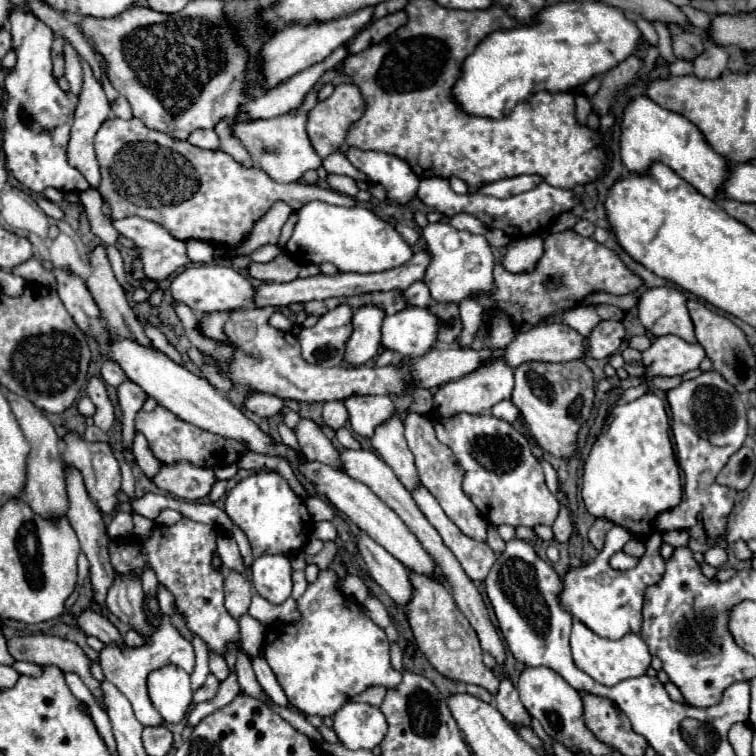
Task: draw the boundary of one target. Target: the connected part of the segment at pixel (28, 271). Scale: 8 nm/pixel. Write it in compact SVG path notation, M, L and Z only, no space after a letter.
M29 258L27 262L15 266L9 272L25 278L27 282L35 282L35 284L43 284L43 286L55 286L55 282L57 282L53 270L49 270L49 266L43 266L37 258Z

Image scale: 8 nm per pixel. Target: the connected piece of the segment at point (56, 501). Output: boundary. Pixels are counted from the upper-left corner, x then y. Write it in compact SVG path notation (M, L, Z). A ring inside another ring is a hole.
M7 392L9 406L31 444L31 452L27 456L27 480L23 490L23 500L35 510L41 512L41 516L63 516L65 514L65 474L63 474L63 460L59 452L59 438L53 430L53 424L47 420L47 416L35 408L29 400Z

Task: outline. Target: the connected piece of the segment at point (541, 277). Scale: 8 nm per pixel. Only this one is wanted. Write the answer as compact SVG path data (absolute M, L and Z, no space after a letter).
M573 230L555 232L545 240L545 254L537 262L533 272L511 274L501 264L495 266L495 294L481 296L477 302L489 312L491 308L501 308L513 316L513 322L519 326L523 322L531 322L537 326L545 316L569 310L581 300L585 300L593 292L609 292L609 294L631 294L641 286L641 278L635 276L619 256L595 242L593 238L577 236Z

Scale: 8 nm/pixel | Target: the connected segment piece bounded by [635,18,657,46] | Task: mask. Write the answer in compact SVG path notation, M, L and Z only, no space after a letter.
M635 18L635 24L639 26L639 30L643 32L643 38L649 42L649 46L657 46L657 32L653 28L653 24L649 24L643 18Z

